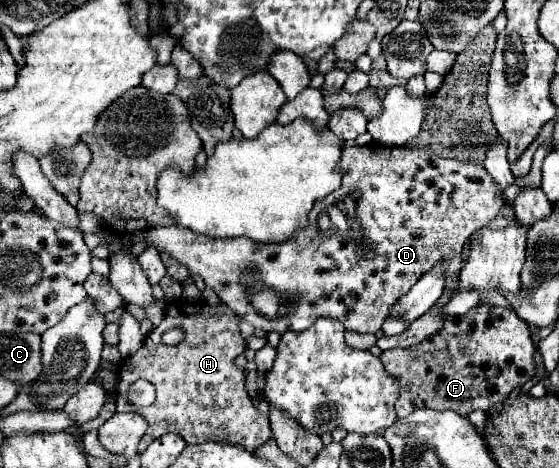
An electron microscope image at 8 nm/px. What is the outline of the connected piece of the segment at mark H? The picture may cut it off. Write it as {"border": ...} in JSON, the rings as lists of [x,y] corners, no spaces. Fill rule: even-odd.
{"border":[[[184,300],[172,302],[164,320],[146,336],[140,350],[122,360],[118,366],[120,382],[116,388],[116,412],[136,412],[148,420],[148,430],[138,444],[140,452],[144,452],[150,442],[170,432],[182,436],[188,444],[226,442],[248,452],[254,452],[272,438],[268,420],[252,406],[244,388],[244,370],[234,364],[234,358],[246,350],[238,320],[240,316],[226,304],[210,308],[206,304]],[[172,328],[186,332],[186,338],[176,346],[162,342],[162,334]],[[138,378],[152,382],[156,388],[156,400],[146,408],[130,406],[126,400],[130,384]]]}

